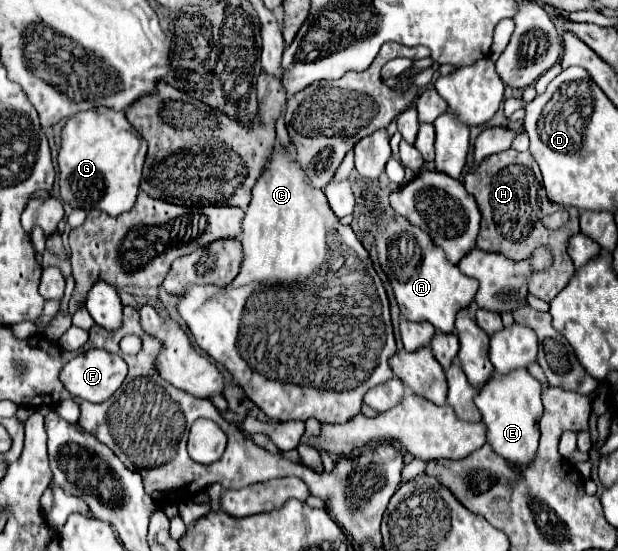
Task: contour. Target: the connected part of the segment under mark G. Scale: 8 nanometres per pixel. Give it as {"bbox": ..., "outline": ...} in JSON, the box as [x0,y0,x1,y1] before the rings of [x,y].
{"bbox":[60,106,146,216],"outline":[[[100,106],[74,114],[60,136],[60,198],[72,208],[86,212],[98,208],[110,216],[124,214],[136,202],[146,148],[146,140],[126,122],[124,112]]]}

